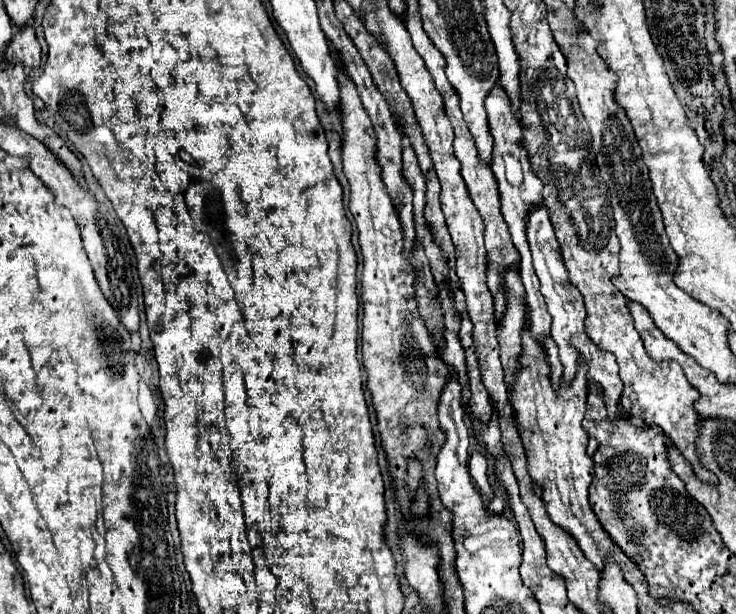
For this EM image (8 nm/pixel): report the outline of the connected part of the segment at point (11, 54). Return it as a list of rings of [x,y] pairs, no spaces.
[[[26,25],[24,29],[18,29],[12,35],[12,41],[8,43],[8,49],[6,49],[6,59],[10,59],[12,63],[22,63],[24,67],[30,67],[30,69],[40,67],[40,43],[30,25]]]

